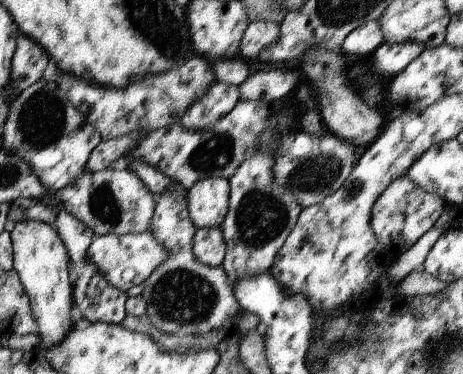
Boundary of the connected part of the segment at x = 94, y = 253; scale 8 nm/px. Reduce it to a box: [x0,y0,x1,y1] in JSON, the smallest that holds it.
[87,229,169,293]

